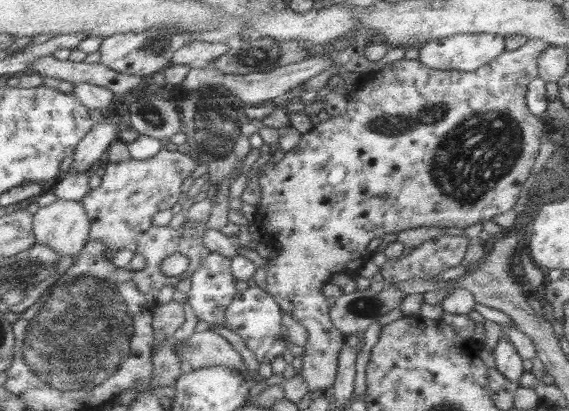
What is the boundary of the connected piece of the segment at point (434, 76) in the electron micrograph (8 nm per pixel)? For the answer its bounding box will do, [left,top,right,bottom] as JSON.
[258,40,550,391]

